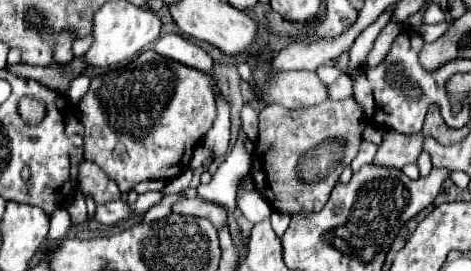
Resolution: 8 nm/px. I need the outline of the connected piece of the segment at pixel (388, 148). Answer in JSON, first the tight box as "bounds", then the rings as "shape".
{"bounds":[373,130,425,168],"shape":[[[385,130],[383,144],[379,146],[379,152],[373,162],[379,166],[395,166],[395,168],[403,168],[405,164],[417,162],[423,150],[423,138],[425,132],[405,136],[395,130]]]}

